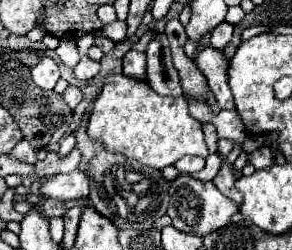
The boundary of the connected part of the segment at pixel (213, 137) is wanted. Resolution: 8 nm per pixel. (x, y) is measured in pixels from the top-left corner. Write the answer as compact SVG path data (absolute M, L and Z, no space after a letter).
M203 122L203 134L205 134L205 142L209 146L209 152L217 152L217 131L211 122Z

